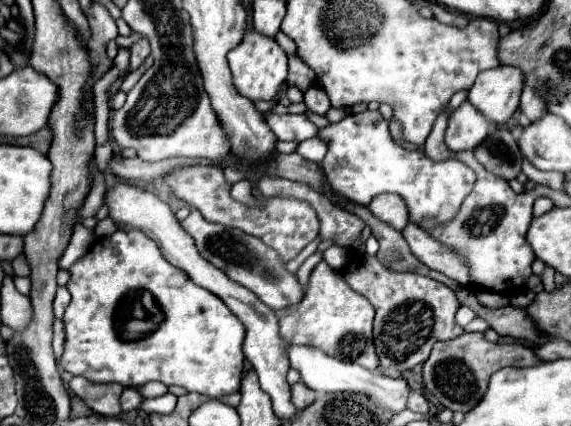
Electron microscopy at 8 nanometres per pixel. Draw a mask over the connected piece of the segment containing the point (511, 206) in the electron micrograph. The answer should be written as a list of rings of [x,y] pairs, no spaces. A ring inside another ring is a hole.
[[[445,110],[441,112],[439,120],[433,124],[433,130],[423,146],[423,152],[427,158],[443,162],[443,160],[463,160],[473,172],[477,174],[477,182],[473,192],[463,200],[457,216],[445,224],[437,220],[421,220],[419,228],[423,228],[429,236],[433,236],[437,242],[453,248],[457,256],[461,256],[463,264],[469,268],[471,284],[479,288],[487,288],[497,294],[505,296],[517,296],[523,290],[527,290],[527,280],[533,276],[531,264],[535,260],[533,250],[529,248],[525,240],[525,232],[529,228],[529,222],[533,218],[533,202],[535,202],[535,192],[523,192],[515,194],[509,186],[509,182],[501,180],[499,176],[493,176],[489,170],[481,168],[481,164],[475,160],[471,152],[467,154],[455,154],[445,148],[443,134],[447,128],[447,116]]]

